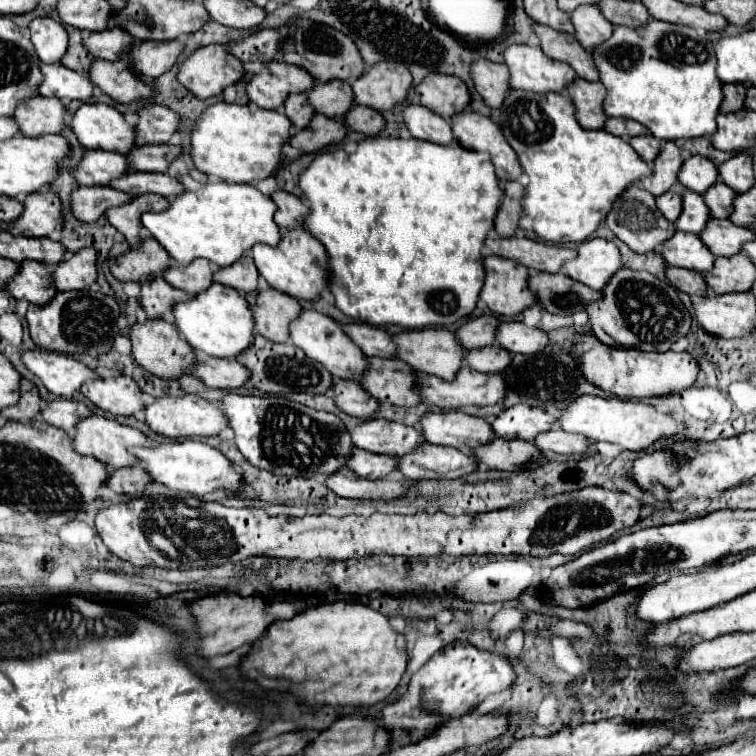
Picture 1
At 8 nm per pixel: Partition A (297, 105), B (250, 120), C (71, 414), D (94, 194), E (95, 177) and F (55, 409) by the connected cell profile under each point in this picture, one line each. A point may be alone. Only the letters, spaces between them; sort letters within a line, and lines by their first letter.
A
B
C F
D
E

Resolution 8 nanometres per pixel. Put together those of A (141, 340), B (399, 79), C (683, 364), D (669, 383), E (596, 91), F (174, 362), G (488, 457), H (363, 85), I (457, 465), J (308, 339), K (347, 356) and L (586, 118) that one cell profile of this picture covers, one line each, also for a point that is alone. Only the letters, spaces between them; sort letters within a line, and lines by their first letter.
A F
B H
C D
E L
G
I
J K

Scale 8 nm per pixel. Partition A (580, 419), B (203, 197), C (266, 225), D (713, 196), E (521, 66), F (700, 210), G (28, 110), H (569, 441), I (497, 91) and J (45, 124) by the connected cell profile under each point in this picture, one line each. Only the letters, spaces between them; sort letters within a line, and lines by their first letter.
A
B C
D
E
F
G J
H
I

